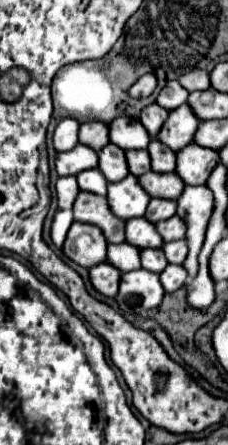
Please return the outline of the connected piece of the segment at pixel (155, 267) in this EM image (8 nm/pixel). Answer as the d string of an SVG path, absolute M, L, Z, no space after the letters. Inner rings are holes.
M143 249L141 251L141 267L151 271L151 273L161 273L161 269L165 269L167 261L161 249Z

